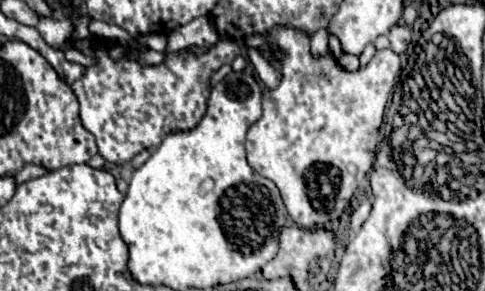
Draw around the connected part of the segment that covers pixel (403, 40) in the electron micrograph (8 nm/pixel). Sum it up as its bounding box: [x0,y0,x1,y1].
[388,25,412,55]

